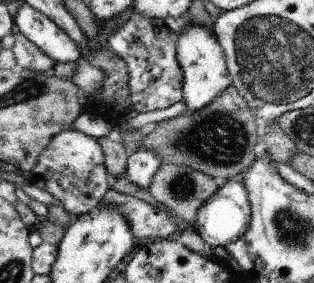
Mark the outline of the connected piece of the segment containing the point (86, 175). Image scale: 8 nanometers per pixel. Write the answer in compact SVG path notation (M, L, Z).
M71 129L58 134L49 143L27 179L47 191L75 219L100 206L110 189L104 163L103 149L96 138Z

